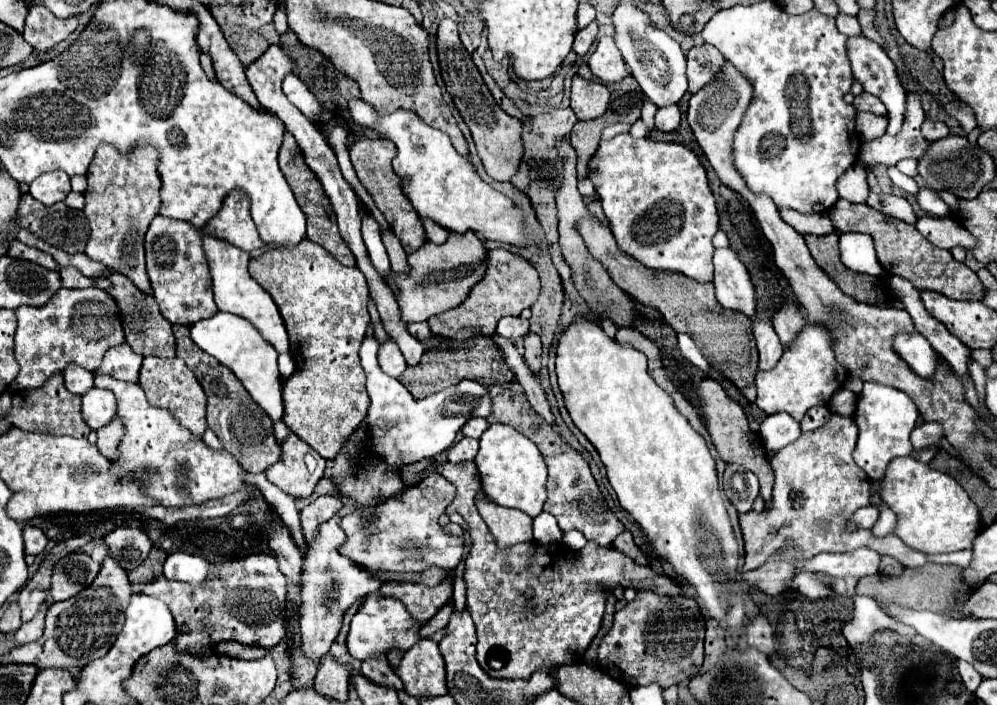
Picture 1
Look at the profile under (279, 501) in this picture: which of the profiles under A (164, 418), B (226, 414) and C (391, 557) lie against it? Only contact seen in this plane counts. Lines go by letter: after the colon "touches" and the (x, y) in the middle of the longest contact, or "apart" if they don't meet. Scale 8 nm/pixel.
A: touches (242, 479)
B: touches (253, 473)
C: apart

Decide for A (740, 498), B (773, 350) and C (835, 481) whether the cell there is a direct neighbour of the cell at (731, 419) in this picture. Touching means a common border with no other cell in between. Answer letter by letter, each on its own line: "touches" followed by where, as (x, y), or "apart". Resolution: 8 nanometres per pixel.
A: touches (748, 470)
B: apart
C: touches (773, 482)

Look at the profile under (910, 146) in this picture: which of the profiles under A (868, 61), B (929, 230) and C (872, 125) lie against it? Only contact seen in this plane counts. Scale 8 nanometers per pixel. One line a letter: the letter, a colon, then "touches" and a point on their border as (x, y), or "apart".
A: touches (903, 120)
B: apart
C: touches (874, 138)

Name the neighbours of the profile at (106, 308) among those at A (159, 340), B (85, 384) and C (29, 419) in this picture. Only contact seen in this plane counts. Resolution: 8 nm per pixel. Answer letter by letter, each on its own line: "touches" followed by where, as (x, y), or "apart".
A: touches (119, 313)
B: touches (78, 366)
C: touches (40, 387)

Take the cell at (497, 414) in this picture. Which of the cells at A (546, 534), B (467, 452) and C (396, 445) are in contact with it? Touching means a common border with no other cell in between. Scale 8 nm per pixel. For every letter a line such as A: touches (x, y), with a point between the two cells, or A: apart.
A: touches (556, 520)
B: apart
C: touches (490, 409)

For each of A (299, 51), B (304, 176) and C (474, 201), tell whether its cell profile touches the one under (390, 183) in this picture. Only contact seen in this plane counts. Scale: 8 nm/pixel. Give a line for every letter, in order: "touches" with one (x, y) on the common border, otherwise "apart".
A: touches (365, 138)
B: apart
C: touches (400, 179)

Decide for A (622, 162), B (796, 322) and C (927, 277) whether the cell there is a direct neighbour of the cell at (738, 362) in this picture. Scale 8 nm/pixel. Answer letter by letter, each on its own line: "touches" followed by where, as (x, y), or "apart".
A: touches (649, 266)
B: apart
C: apart

